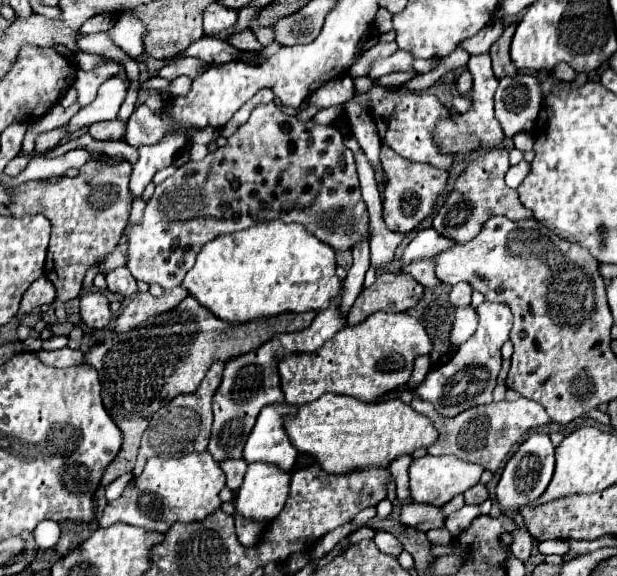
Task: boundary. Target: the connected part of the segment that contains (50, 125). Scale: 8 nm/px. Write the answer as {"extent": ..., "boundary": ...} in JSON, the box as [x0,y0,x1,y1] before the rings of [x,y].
{"extent":[21,102,81,154],"boundary":[[[59,102],[54,104],[47,113],[40,117],[40,119],[29,124],[22,141],[21,154],[30,154],[34,150],[35,140],[39,134],[66,124],[80,109],[81,107],[76,102],[65,110],[63,110]]]}

